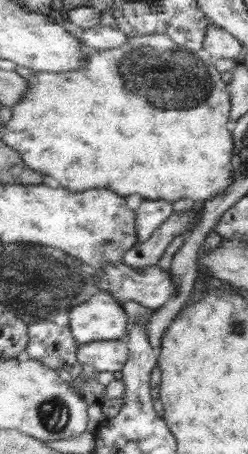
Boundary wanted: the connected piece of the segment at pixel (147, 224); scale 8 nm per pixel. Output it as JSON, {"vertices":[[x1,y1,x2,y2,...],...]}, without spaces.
{"vertices":[[144,199,138,207,137,226,140,242,149,240,161,224,174,213,172,202]]}

